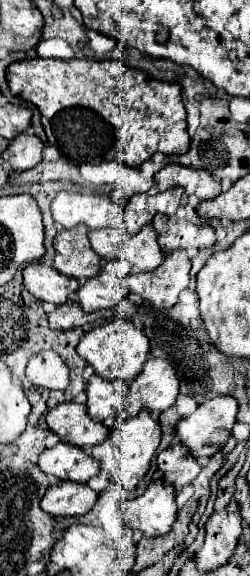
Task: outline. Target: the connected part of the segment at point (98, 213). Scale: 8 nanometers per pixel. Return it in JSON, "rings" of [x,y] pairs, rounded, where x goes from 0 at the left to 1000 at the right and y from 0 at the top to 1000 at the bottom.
{"rings":[[[232,333],[200,365],[256,396],[296,396],[304,389],[344,389],[360,399],[496,392],[496,363],[416,337]]]}

